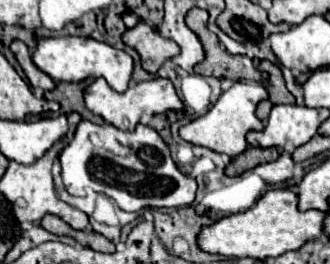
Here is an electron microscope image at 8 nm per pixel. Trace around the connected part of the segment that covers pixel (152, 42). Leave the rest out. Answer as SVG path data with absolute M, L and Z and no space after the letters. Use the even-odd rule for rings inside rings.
M138 22L132 30L126 30L122 36L124 44L132 46L138 50L138 54L142 56L142 68L150 74L156 74L158 68L180 54L180 48L174 40L162 38L152 26L148 26L146 22Z

